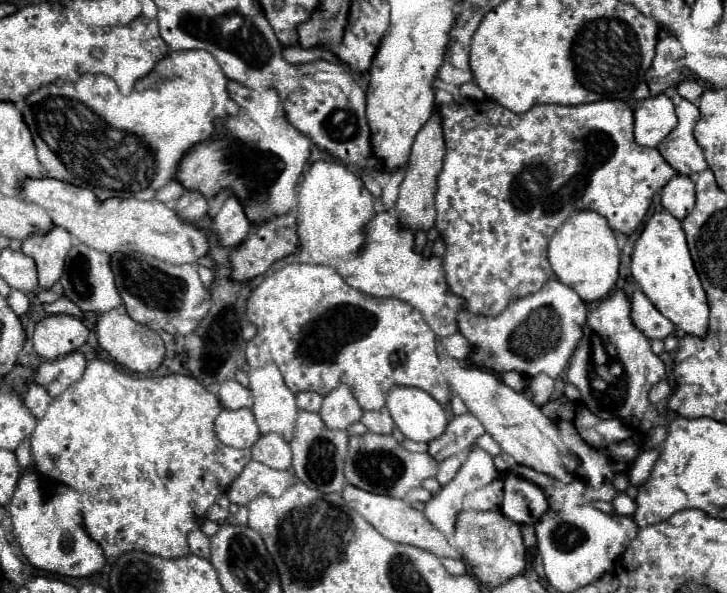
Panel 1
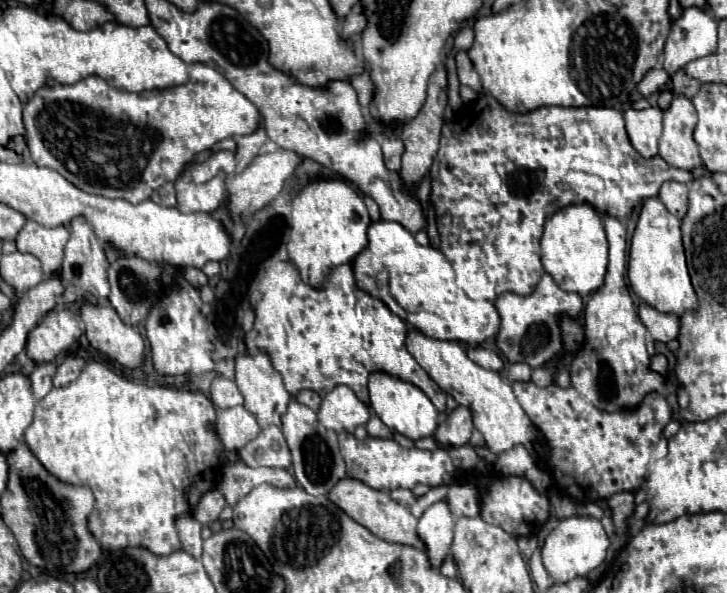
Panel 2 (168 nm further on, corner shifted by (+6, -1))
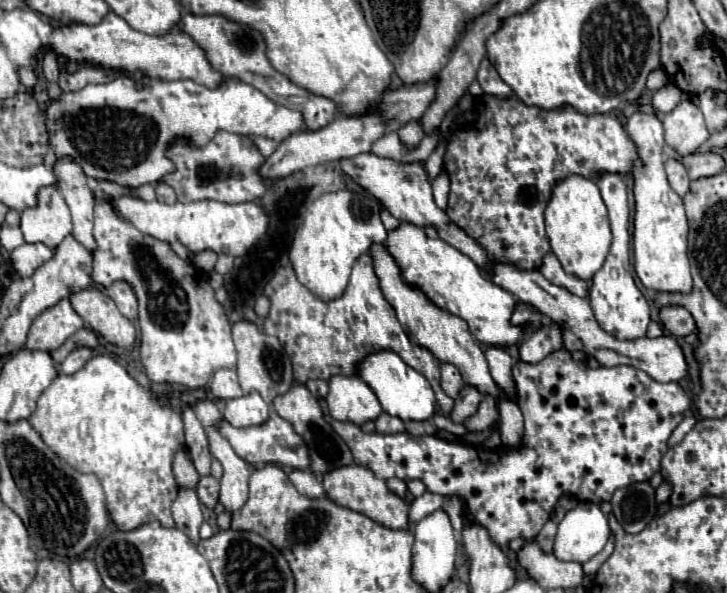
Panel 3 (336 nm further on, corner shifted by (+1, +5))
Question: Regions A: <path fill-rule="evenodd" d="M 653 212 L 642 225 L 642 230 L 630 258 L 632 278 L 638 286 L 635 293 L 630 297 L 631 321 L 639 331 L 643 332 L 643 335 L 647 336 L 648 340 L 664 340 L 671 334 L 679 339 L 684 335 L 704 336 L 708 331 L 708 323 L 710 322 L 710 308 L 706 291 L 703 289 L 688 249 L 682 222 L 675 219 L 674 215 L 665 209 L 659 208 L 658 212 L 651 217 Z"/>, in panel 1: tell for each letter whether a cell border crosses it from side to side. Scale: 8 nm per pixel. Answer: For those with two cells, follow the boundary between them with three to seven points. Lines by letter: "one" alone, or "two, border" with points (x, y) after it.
A: two, border (638, 288), (673, 324), (673, 333)

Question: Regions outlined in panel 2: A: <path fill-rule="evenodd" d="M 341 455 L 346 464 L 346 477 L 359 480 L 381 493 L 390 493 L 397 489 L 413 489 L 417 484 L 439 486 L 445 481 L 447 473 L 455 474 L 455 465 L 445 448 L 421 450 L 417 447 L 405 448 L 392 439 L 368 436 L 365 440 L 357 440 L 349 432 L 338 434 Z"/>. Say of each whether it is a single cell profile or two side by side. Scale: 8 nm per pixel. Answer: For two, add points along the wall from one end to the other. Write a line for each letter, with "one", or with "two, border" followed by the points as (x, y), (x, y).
A: one

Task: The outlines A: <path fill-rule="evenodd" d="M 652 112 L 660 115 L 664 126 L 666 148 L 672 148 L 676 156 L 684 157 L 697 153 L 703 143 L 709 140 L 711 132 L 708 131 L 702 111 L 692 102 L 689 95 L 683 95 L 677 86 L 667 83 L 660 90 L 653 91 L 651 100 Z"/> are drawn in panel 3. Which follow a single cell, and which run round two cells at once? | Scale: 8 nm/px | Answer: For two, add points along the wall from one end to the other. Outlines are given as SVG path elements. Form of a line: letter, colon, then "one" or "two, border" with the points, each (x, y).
A: two, border (683, 95), (669, 112), (660, 116)

